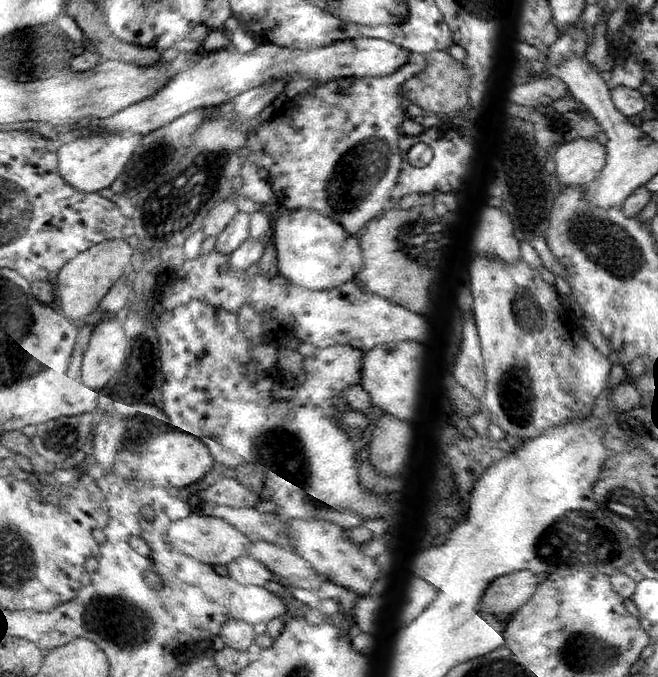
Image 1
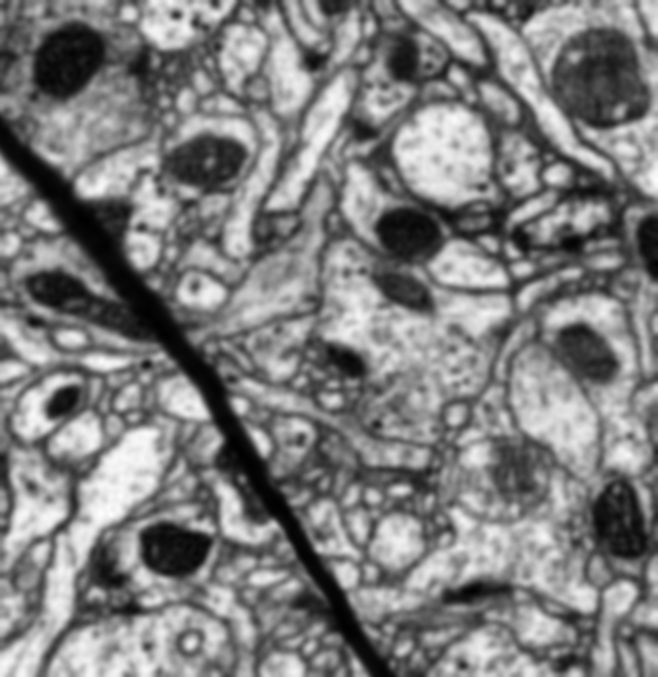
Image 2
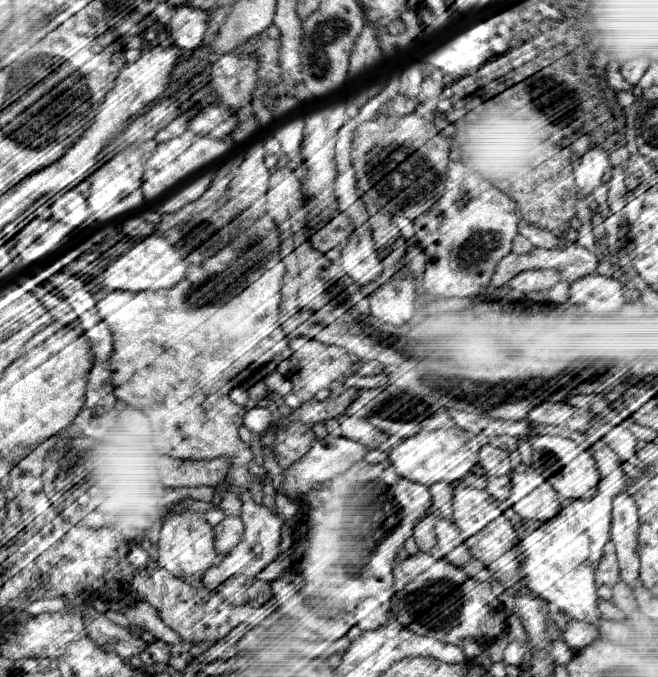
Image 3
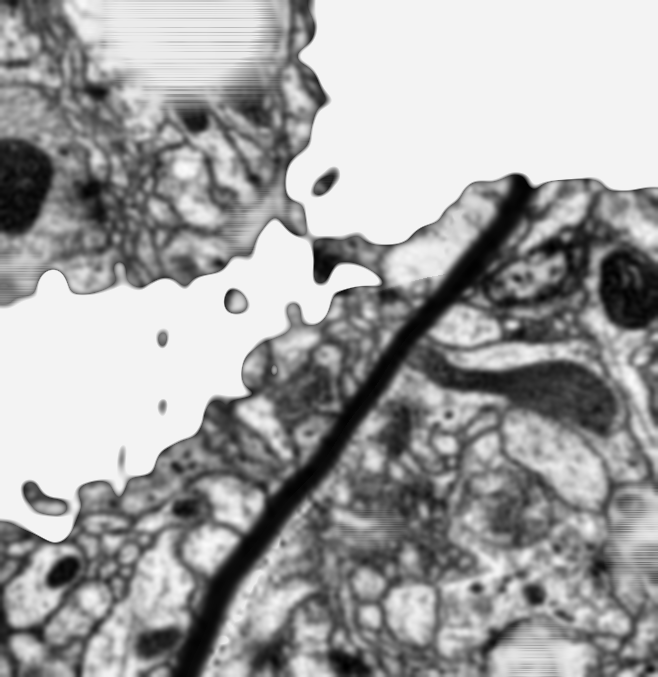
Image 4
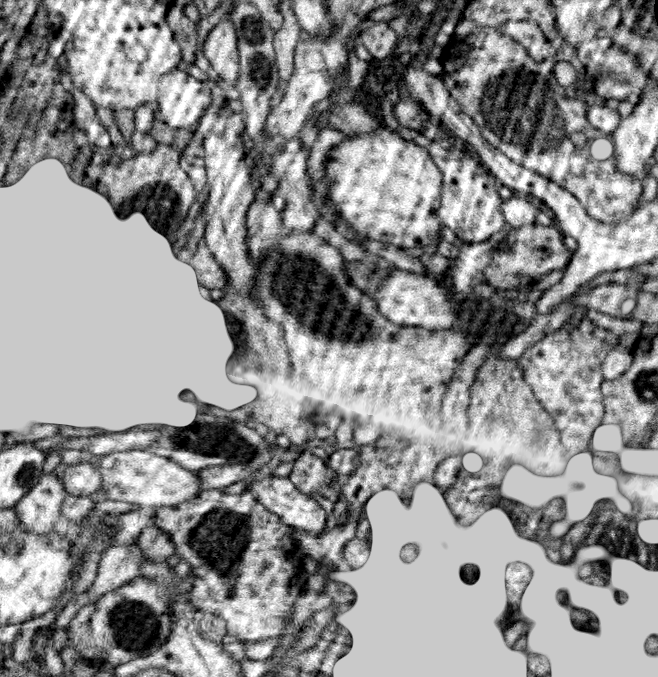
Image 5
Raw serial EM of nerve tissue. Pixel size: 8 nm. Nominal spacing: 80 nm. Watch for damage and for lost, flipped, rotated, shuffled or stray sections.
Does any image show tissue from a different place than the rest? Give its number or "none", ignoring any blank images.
1

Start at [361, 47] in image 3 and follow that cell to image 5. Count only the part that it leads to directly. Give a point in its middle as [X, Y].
[222, 46]

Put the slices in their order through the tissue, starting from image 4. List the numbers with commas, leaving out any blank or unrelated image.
4, 2, 3, 5

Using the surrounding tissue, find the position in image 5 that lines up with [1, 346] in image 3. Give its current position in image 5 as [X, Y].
[556, 405]

